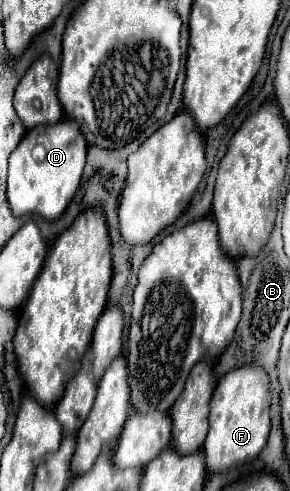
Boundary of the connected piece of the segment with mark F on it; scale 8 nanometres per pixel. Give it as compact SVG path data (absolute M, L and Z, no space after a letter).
M247 364L227 372L211 398L211 418L209 418L209 434L205 438L203 454L207 458L207 470L211 474L225 472L231 466L243 464L247 460L257 458L263 450L269 428L271 428L271 390L269 376L259 364Z

